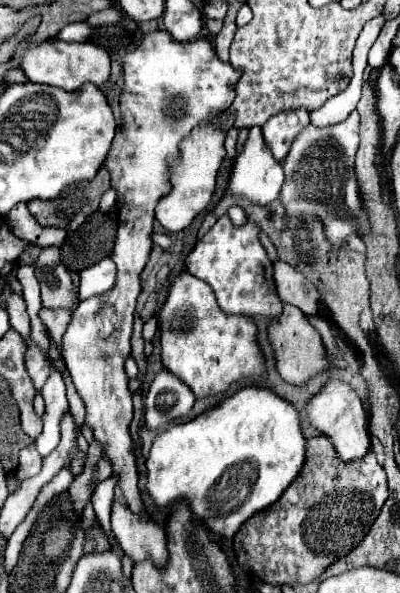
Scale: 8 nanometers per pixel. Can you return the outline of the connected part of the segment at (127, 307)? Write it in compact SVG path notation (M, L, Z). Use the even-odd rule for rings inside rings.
M155 31L143 37L141 45L123 55L119 59L121 67L123 67L123 93L121 93L121 113L123 113L123 135L125 139L121 143L113 143L111 155L107 159L107 169L111 173L111 187L117 191L117 203L119 203L119 229L117 229L117 241L115 241L115 249L111 259L117 265L117 283L113 289L109 289L103 295L95 295L89 297L85 301L79 303L79 307L75 309L65 335L63 335L63 343L61 343L61 355L63 361L69 369L69 375L73 379L73 385L77 389L77 393L81 395L81 399L87 405L87 425L93 427L95 439L101 441L105 445L105 457L111 459L113 463L113 473L119 475L119 485L123 489L125 501L127 505L135 511L135 513L143 513L143 501L139 495L139 475L135 469L135 455L131 451L131 435L129 435L129 425L133 419L133 397L127 389L127 381L129 377L125 375L125 359L131 353L131 329L133 329L133 311L135 311L135 303L141 291L141 279L139 273L143 271L149 253L151 253L151 231L153 231L153 221L155 221L155 205L159 203L159 199L171 189L169 185L169 165L167 165L167 157L171 155L179 155L179 141L183 141L201 121L211 119L217 113L223 113L233 97L233 85L239 81L239 71L233 69L229 63L219 61L215 47L207 41L207 39L195 39L195 41L175 41L167 31ZM103 305L111 305L115 309L115 317L113 317L113 333L105 335L101 319L97 317L97 311Z

